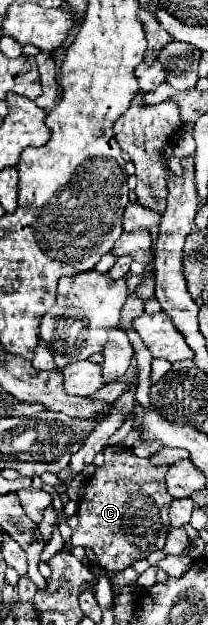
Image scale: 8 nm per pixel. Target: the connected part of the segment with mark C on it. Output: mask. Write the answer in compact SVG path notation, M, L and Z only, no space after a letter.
M106 446L104 458L106 462L86 480L84 494L78 500L80 526L72 534L70 546L94 550L104 570L120 572L132 566L132 562L146 558L146 554L164 548L172 528L168 516L172 496L166 490L166 472L170 466L156 466L150 460L138 458L132 448L116 450L116 446Z

